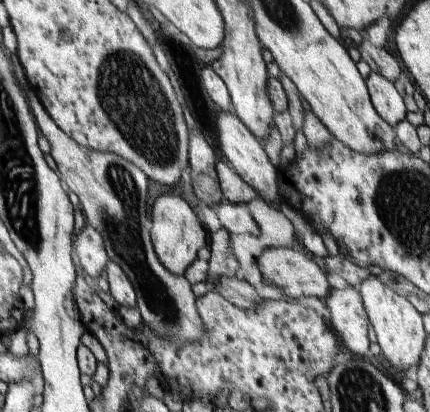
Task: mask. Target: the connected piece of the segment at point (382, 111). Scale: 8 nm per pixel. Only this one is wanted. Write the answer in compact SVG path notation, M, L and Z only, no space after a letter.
M371 72L366 81L371 101L380 116L392 127L404 121L407 113L404 98L399 94L394 83L378 72Z

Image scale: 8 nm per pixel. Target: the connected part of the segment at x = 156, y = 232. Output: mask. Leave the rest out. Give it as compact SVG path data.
M165 193L156 198L152 206L152 238L155 252L160 262L174 275L182 276L192 262L196 261L196 252L206 244L206 232L196 218L194 210L180 196Z

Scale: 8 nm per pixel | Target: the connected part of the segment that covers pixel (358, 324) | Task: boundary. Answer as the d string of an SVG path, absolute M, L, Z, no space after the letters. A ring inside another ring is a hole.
M348 286L344 289L331 288L331 293L326 298L329 321L332 322L332 328L336 334L340 334L340 342L344 344L346 350L350 350L352 355L364 357L368 352L368 316L362 306L362 298L356 292L354 286Z

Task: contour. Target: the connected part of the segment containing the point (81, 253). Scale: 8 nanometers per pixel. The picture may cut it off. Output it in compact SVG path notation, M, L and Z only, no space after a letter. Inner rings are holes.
M86 221L83 228L76 234L75 245L80 266L96 281L98 276L106 270L109 260L103 236Z

